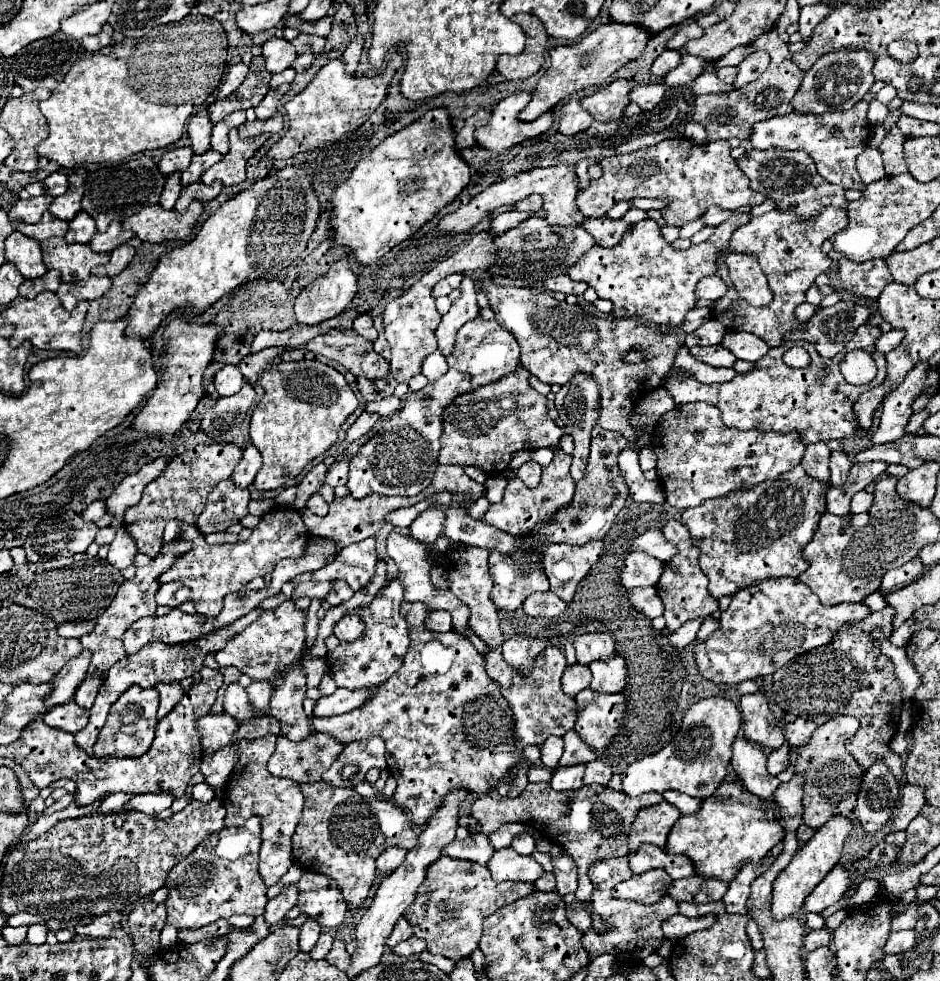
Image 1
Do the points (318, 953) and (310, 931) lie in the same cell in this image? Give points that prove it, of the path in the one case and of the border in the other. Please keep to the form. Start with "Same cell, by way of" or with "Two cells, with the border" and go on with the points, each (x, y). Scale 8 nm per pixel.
Two cells, with the border (310, 954), (311, 951), (315, 948), (315, 945), (319, 940), (320, 934), (324, 930)

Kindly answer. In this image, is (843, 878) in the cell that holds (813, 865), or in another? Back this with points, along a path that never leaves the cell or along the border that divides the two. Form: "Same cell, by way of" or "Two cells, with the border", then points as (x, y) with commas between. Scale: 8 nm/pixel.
Two cells, with the border (802, 908), (805, 899), (813, 892), (813, 889), (821, 883), (825, 875), (830, 873), (835, 865), (839, 864)

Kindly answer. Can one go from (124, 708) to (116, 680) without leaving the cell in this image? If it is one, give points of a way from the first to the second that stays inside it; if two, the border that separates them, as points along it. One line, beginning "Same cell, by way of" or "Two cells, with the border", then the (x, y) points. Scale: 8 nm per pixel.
Two cells, with the border (94, 756), (94, 744), (110, 715), (113, 703), (116, 703), (117, 699), (133, 685), (137, 684), (144, 688), (155, 688)

